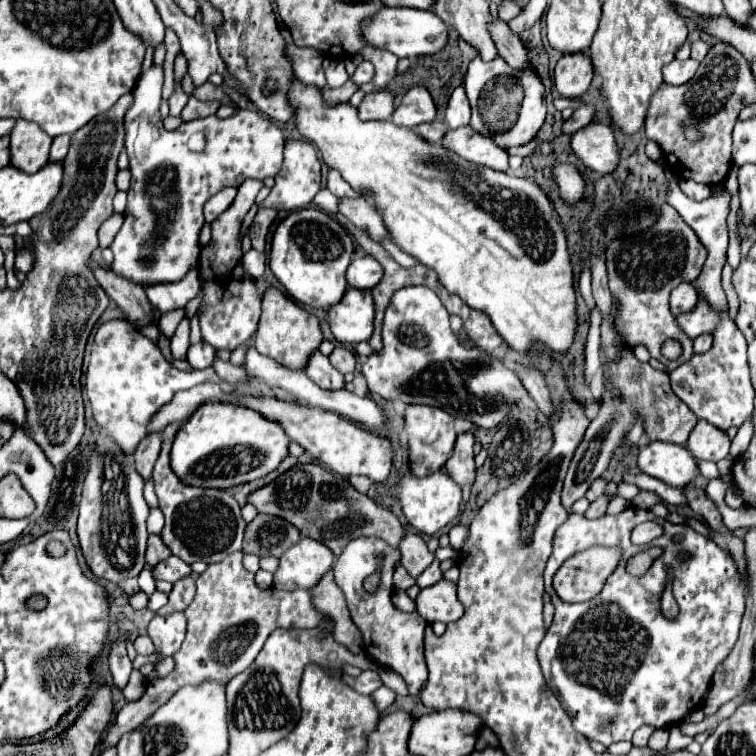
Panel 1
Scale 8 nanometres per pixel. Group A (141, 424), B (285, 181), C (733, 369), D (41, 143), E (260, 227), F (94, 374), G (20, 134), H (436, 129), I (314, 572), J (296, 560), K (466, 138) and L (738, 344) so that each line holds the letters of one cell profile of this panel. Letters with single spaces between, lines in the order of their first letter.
A F
B
C L
D G
E
H
I J
K

